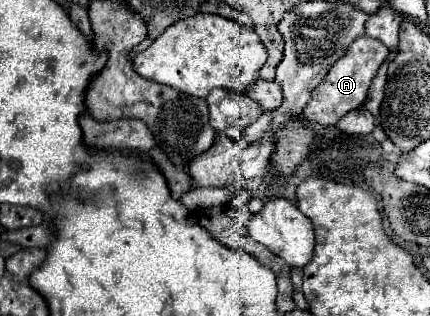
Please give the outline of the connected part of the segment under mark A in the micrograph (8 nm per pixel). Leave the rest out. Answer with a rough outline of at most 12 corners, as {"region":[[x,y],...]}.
{"region":[[367,35],[331,65],[303,109],[335,125],[365,103],[389,49]]}

